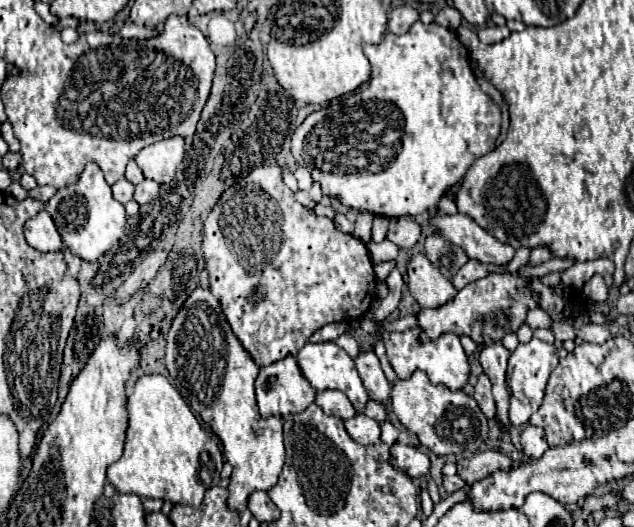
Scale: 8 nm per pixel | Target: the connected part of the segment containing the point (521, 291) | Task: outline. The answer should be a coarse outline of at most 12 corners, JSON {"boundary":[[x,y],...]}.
{"boundary":[[488,274],[416,314],[442,334],[496,344],[538,308],[530,280]]}

